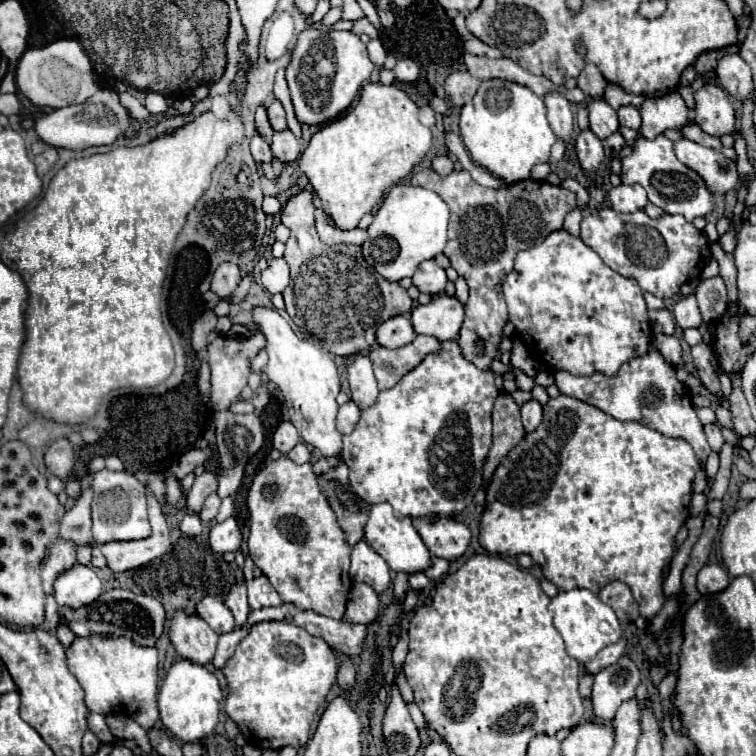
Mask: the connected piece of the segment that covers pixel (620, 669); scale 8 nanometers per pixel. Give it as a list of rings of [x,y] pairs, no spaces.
[[[622,656],[616,664],[600,670],[594,676],[594,688],[592,688],[594,714],[604,720],[612,720],[616,708],[624,700],[628,700],[628,696],[636,694],[638,684],[640,684],[640,672],[628,656]]]

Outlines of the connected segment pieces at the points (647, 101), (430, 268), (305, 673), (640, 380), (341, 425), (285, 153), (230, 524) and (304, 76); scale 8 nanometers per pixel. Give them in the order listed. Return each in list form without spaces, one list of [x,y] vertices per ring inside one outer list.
[[[678,90],[660,98],[644,98],[638,110],[642,116],[640,134],[648,140],[660,136],[668,128],[684,128],[688,122],[688,108],[678,96]]]
[[[426,260],[418,266],[416,274],[412,276],[414,280],[414,286],[420,290],[420,292],[426,292],[426,294],[442,294],[444,292],[444,286],[448,282],[446,278],[446,272],[434,262],[434,260]]]
[[[278,620],[254,624],[248,636],[236,648],[236,654],[222,670],[228,682],[228,696],[224,704],[226,714],[238,724],[246,742],[254,748],[280,750],[284,746],[304,746],[310,736],[312,716],[326,700],[326,694],[336,680],[336,658],[332,648],[324,640],[310,636],[304,628]]]
[[[654,348],[642,358],[628,360],[620,368],[620,372],[612,378],[604,376],[604,374],[572,376],[570,372],[560,370],[554,374],[554,384],[558,386],[558,390],[562,394],[578,398],[586,404],[592,404],[592,406],[604,410],[606,414],[614,416],[616,420],[642,422],[642,424],[648,424],[650,428],[656,428],[664,436],[688,440],[690,446],[694,448],[698,460],[706,460],[706,456],[712,452],[708,446],[706,434],[704,434],[704,426],[700,424],[700,420],[694,412],[690,390],[676,380],[674,366],[668,364],[662,358],[662,354]]]
[[[350,400],[350,402],[346,402],[346,404],[340,406],[336,428],[340,430],[340,434],[348,434],[356,426],[356,420],[358,418],[360,418],[360,408]]]
[[[284,130],[284,132],[274,132],[274,138],[272,138],[272,154],[278,162],[294,162],[300,158],[300,142],[298,138],[290,132],[290,130]]]
[[[226,518],[220,524],[214,524],[210,530],[210,546],[218,554],[236,552],[242,544],[242,532],[236,518]]]
[[[320,24],[308,28],[306,32],[300,34],[298,44],[292,52],[292,62],[286,68],[286,80],[288,80],[288,86],[290,86],[296,120],[300,124],[310,124],[312,126],[312,124],[324,124],[324,122],[336,118],[346,108],[350,108],[350,104],[354,102],[358,90],[362,88],[362,82],[370,76],[372,70],[374,70],[374,64],[368,58],[366,44],[362,44],[356,34],[352,34],[352,32],[334,32],[330,28],[322,28]]]

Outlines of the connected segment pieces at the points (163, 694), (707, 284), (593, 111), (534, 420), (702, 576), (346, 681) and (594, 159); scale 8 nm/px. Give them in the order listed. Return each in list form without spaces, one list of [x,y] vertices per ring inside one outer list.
[[[178,660],[168,670],[162,688],[158,692],[158,710],[164,728],[180,742],[196,742],[214,732],[220,716],[222,690],[216,676],[206,668],[192,664],[190,660]]]
[[[720,276],[702,280],[696,288],[696,300],[698,300],[704,322],[712,322],[716,320],[716,316],[722,316],[728,306],[724,280]]]
[[[602,98],[592,100],[588,104],[588,112],[590,112],[590,130],[600,138],[608,138],[610,134],[614,134],[618,130],[618,116],[616,110]]]
[[[530,400],[530,402],[526,402],[520,410],[522,410],[524,432],[526,432],[526,434],[528,434],[528,432],[534,432],[534,430],[540,426],[540,422],[542,422],[542,406],[540,406],[540,402]]]
[[[706,564],[700,572],[698,572],[698,592],[700,594],[712,594],[712,592],[720,592],[730,584],[730,576],[728,572],[718,566],[718,564]]]
[[[344,658],[340,672],[338,672],[338,684],[340,684],[342,690],[348,690],[348,688],[352,688],[354,680],[356,680],[356,670],[354,670],[352,662],[348,658]]]
[[[582,130],[576,136],[574,150],[576,150],[576,156],[578,156],[580,168],[584,172],[596,172],[600,168],[600,162],[604,160],[602,142],[590,130]]]

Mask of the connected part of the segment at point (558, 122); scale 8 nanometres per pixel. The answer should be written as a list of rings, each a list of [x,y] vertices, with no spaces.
[[[556,94],[556,96],[546,96],[544,104],[548,108],[548,122],[554,130],[554,134],[564,140],[566,146],[570,146],[572,136],[574,136],[574,114],[570,108],[570,102]]]

